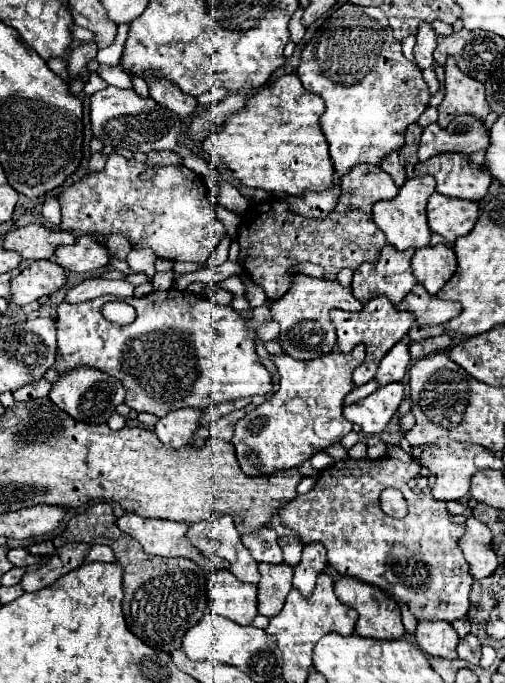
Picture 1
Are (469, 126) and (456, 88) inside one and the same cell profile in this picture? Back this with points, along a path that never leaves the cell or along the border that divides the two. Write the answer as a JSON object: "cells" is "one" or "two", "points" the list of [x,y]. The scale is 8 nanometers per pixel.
{"cells":"two","points":[[437,123],[439,127],[447,128],[455,117],[466,115],[476,117],[485,124]]}

